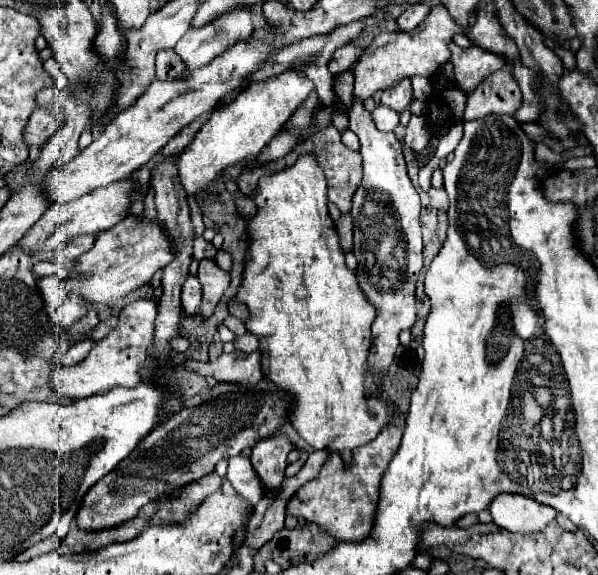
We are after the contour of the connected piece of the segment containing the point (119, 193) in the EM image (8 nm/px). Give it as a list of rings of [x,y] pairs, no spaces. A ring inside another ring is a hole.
[[[119,180],[111,186],[93,190],[91,194],[71,200],[67,204],[51,204],[49,210],[43,214],[43,218],[27,232],[27,236],[21,240],[23,246],[31,250],[41,252],[53,252],[59,248],[65,248],[69,242],[73,242],[81,234],[99,234],[103,230],[109,230],[119,220],[123,220],[127,214],[123,214],[123,206],[127,206],[127,190],[131,190],[131,182]]]

